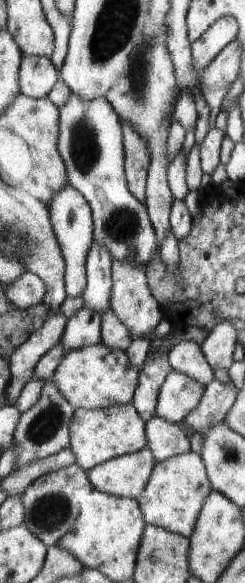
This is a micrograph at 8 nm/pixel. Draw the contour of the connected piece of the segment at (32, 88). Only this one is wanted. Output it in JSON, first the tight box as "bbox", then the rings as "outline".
{"bbox":[17,57,58,99],"outline":[[[22,57],[17,83],[20,93],[31,99],[46,99],[58,82],[58,70],[44,57]]]}

